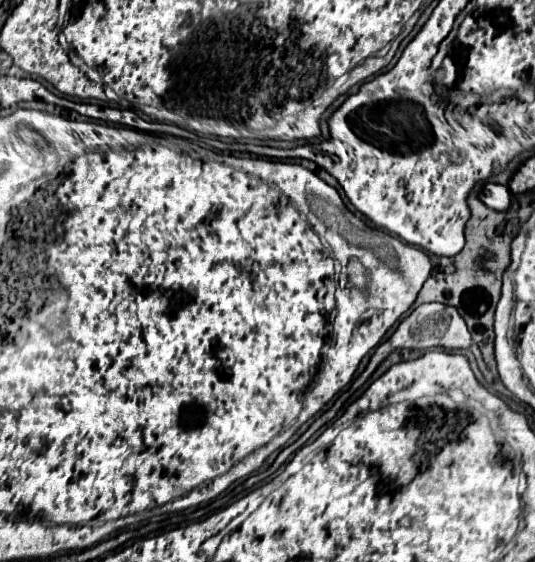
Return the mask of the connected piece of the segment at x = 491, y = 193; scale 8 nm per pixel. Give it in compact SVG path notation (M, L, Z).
M492 182L484 184L478 196L492 210L506 210L510 206L510 190L500 184L492 184Z

